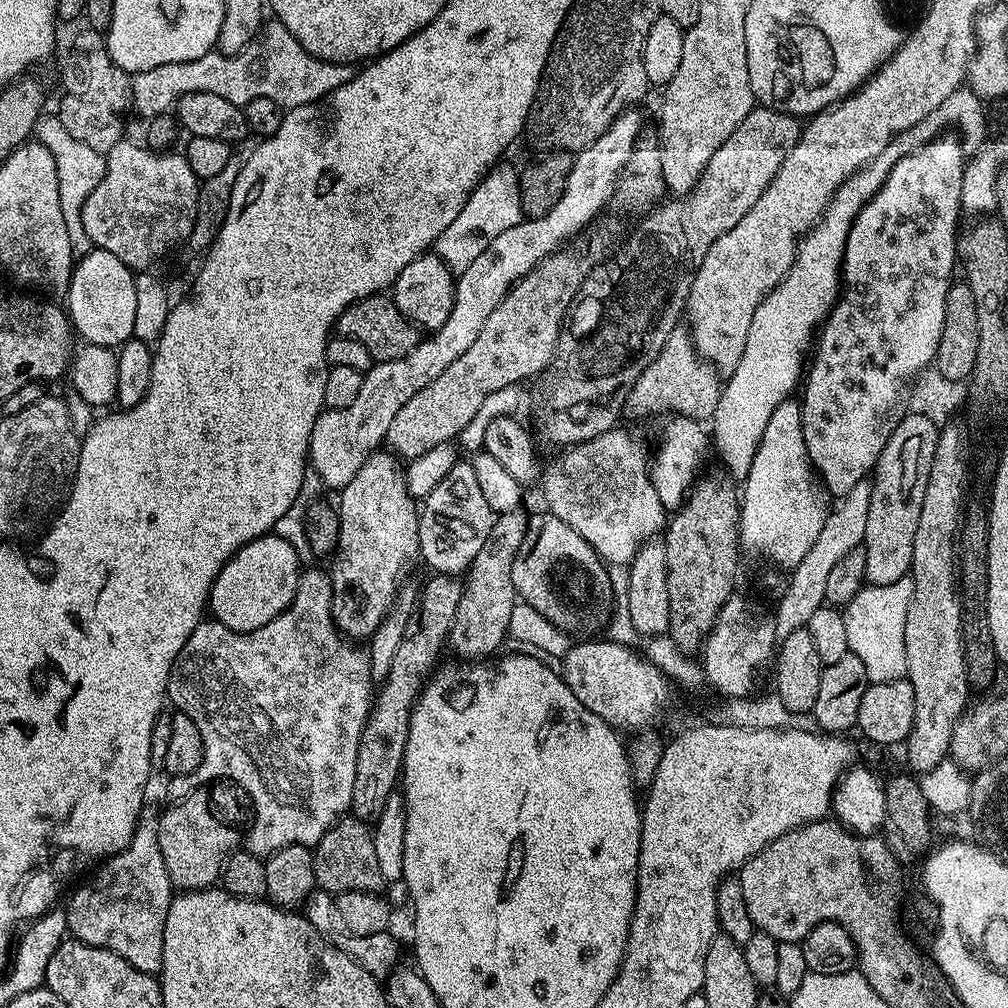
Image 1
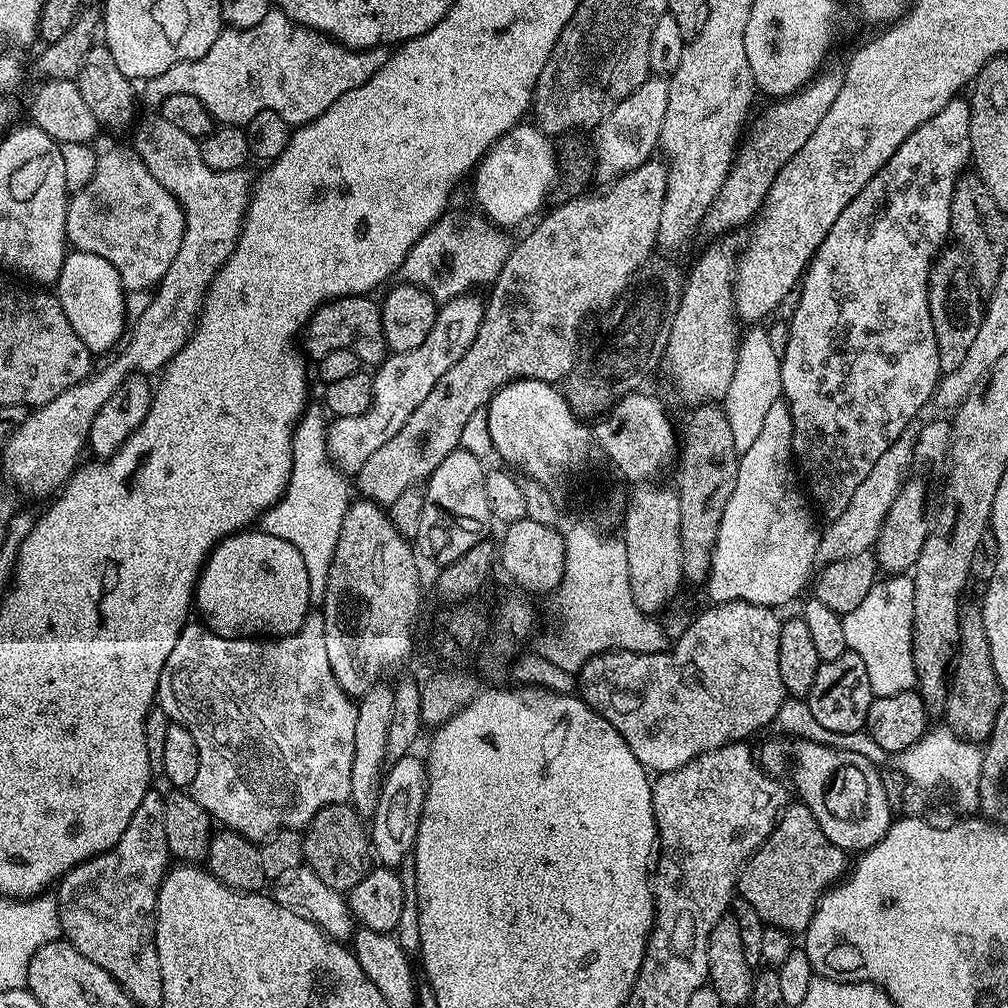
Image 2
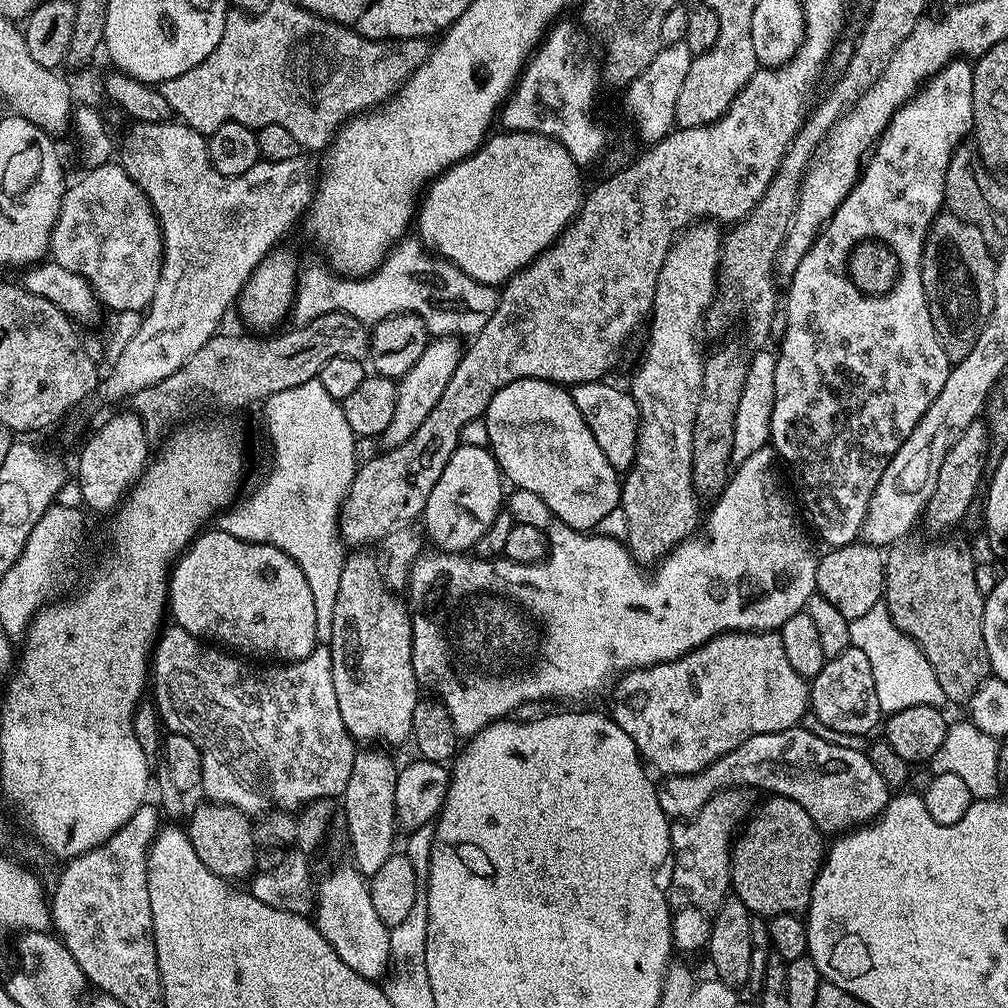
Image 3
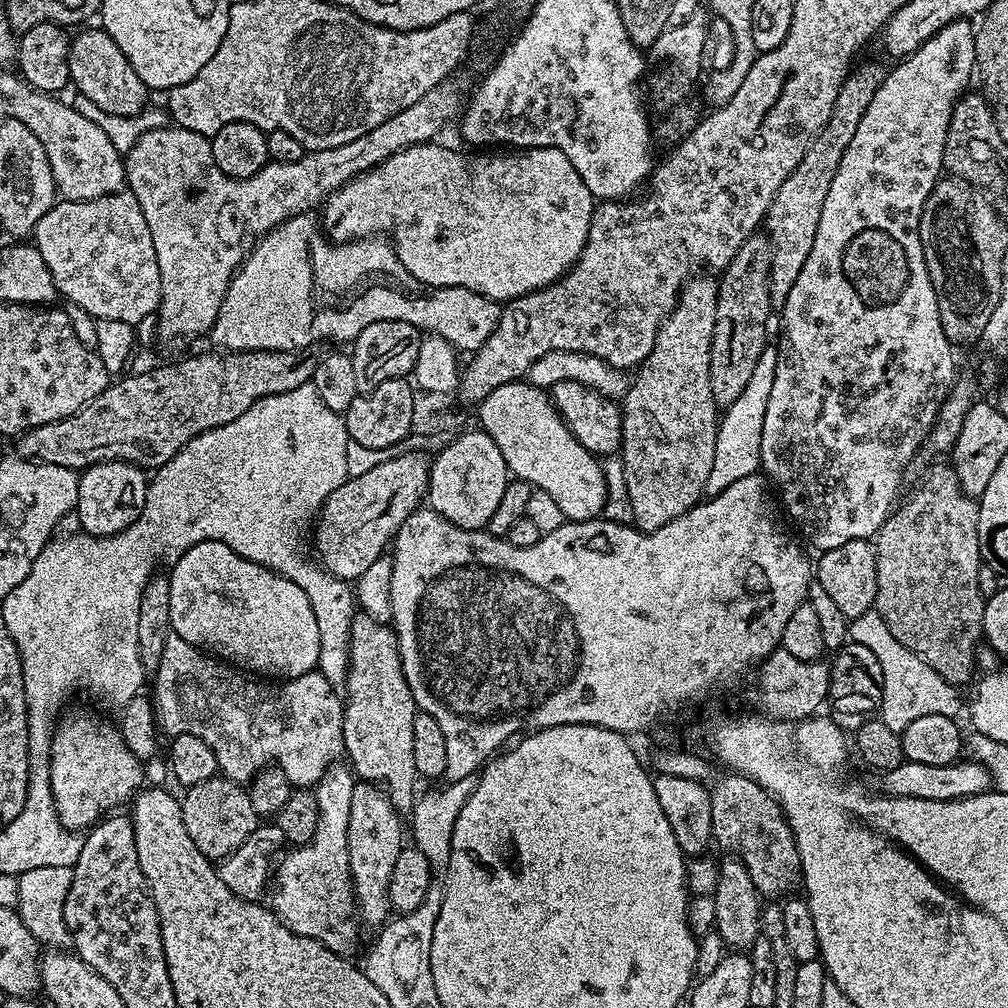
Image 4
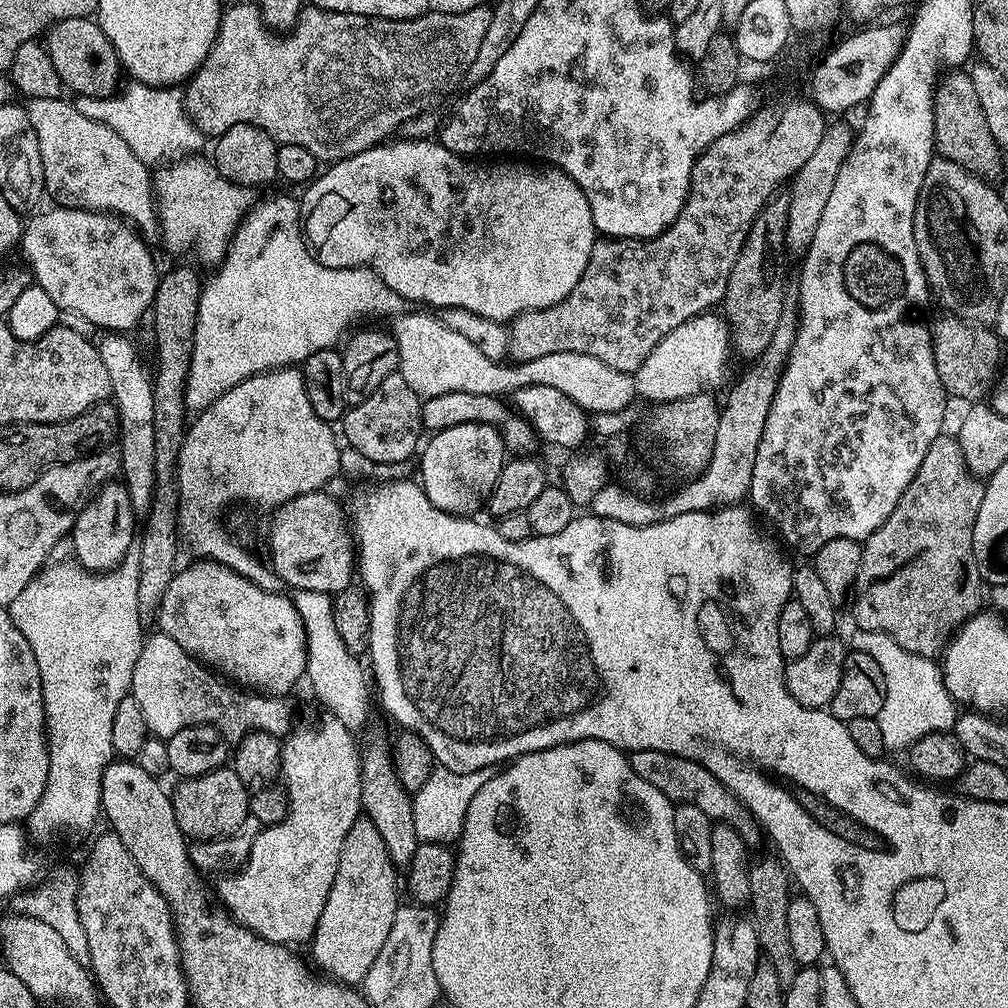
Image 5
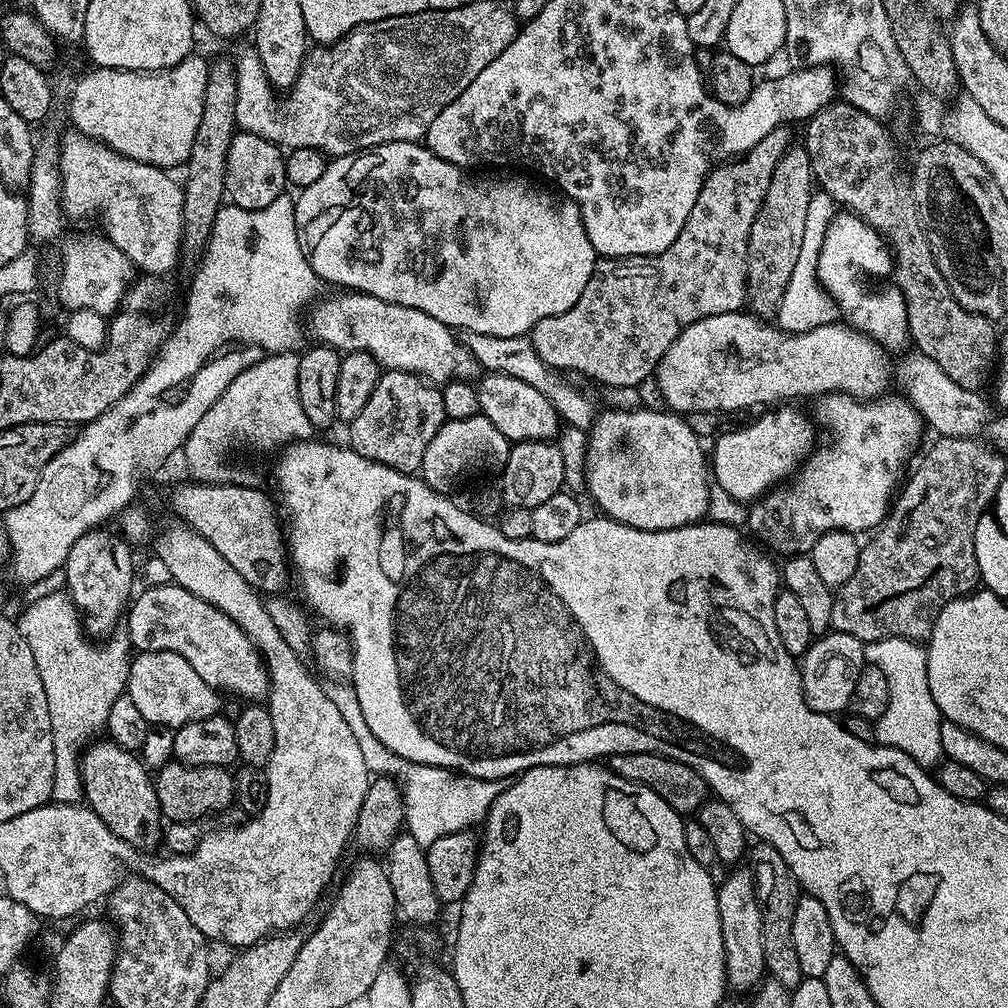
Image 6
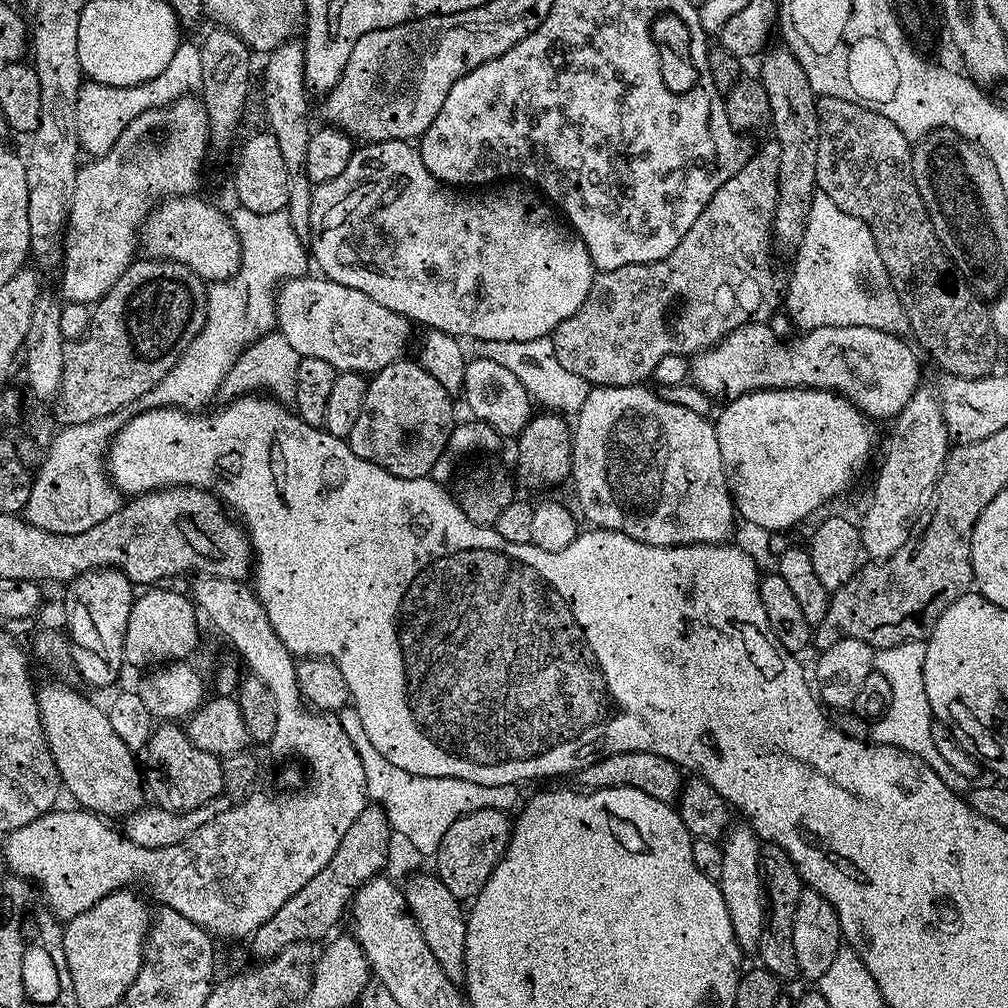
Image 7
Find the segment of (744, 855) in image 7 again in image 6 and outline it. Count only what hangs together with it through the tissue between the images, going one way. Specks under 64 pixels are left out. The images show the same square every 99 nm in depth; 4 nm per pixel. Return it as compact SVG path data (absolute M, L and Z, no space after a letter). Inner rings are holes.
M736 866L729 872L732 873L721 882L720 889L718 887L715 889L714 898L718 902L718 914L722 922L724 965L728 975L727 987L744 994L744 991L747 993L755 989L766 976L762 950L762 914L756 901L752 869L747 866Z

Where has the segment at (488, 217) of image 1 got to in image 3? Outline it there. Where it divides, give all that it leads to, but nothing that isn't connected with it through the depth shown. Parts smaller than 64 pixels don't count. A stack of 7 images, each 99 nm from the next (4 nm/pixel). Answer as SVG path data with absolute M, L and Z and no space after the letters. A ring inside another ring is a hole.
M405 238L385 256L380 267L375 272L369 272L367 276L342 276L339 272L333 272L327 263L308 264L299 269L296 277L296 299L292 302L291 319L297 325L310 322L322 314L331 312L345 312L354 318L358 318L365 326L374 326L379 320L385 320L387 316L396 316L399 312L413 312L420 316L433 337L455 336L457 338L471 338L477 336L490 322L494 310L500 301L500 292L493 285L480 284L470 274L466 274L458 266L451 264L449 260L437 258L431 251L425 249L419 239Z

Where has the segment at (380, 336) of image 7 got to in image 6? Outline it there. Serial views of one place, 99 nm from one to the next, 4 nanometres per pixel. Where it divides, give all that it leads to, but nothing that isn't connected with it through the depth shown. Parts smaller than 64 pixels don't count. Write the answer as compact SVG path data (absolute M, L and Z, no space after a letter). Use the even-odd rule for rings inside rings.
M348 290L340 295L344 296L332 296L321 306L312 324L312 332L321 345L335 348L341 354L369 352L385 369L413 372L437 386L477 375L478 365L471 351L465 345L463 348L456 341L457 333L438 322L438 318L430 318L430 314L422 314L422 310L398 306L364 292Z

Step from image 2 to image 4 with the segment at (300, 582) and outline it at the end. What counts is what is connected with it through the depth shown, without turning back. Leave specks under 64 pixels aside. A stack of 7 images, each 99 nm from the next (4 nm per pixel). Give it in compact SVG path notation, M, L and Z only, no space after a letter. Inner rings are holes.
M203 540L198 542L198 546L190 546L186 550L186 554L182 554L182 558L178 558L176 563L171 565L170 572L172 572L172 577L168 580L168 620L172 623L171 631L186 642L190 642L190 646L201 649L245 673L259 674L264 678L275 678L280 682L298 678L317 667L318 650L320 649L318 618L314 618L314 606L310 606L310 598L306 598L306 590L302 590L302 586L290 582L290 578L286 578L272 568L242 558L237 552L230 550L230 546L217 540Z

